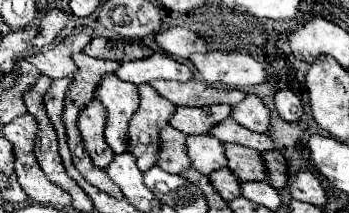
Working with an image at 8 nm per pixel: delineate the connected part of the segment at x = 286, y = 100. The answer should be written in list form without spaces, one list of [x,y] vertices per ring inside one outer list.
[[[281,89],[275,93],[275,107],[285,121],[299,121],[305,113],[301,97],[293,89]]]

